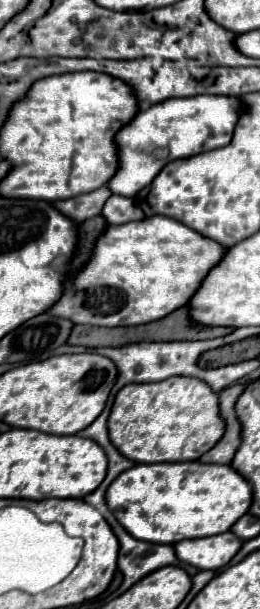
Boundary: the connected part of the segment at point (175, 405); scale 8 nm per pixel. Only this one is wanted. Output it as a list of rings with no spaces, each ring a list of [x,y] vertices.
[[[169,377],[155,383],[133,383],[125,385],[113,403],[109,421],[111,443],[135,463],[162,463],[197,461],[223,437],[225,423],[219,417],[219,397],[213,389],[197,377]]]

